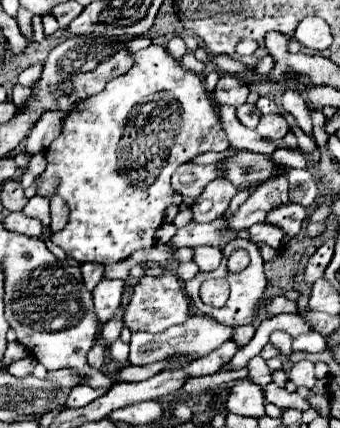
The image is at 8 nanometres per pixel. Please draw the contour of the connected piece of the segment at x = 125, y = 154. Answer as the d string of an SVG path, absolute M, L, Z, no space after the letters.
M150 45L138 53L132 53L134 57L134 65L120 77L112 79L102 93L94 95L94 97L88 97L86 101L78 103L66 117L64 121L64 127L62 127L62 133L58 137L58 141L54 141L50 145L50 149L46 149L46 161L48 161L48 167L42 175L38 175L34 179L34 185L36 185L36 193L46 197L46 199L52 199L54 195L62 197L70 209L70 219L66 223L66 227L62 231L56 231L50 235L50 241L54 245L58 245L68 257L80 261L80 263L100 263L100 265L112 265L112 263L118 263L122 259L126 259L128 255L132 255L134 251L150 251L154 247L154 235L156 235L156 229L164 223L164 211L166 207L172 203L172 187L170 187L170 177L172 173L178 169L178 165L190 161L192 157L204 153L204 151L226 151L230 147L228 139L226 139L226 133L220 125L220 117L218 117L218 111L216 107L212 107L212 101L210 101L210 95L208 91L204 89L202 85L202 79L200 75L184 69L176 59L172 59L164 47L158 47L158 45Z

